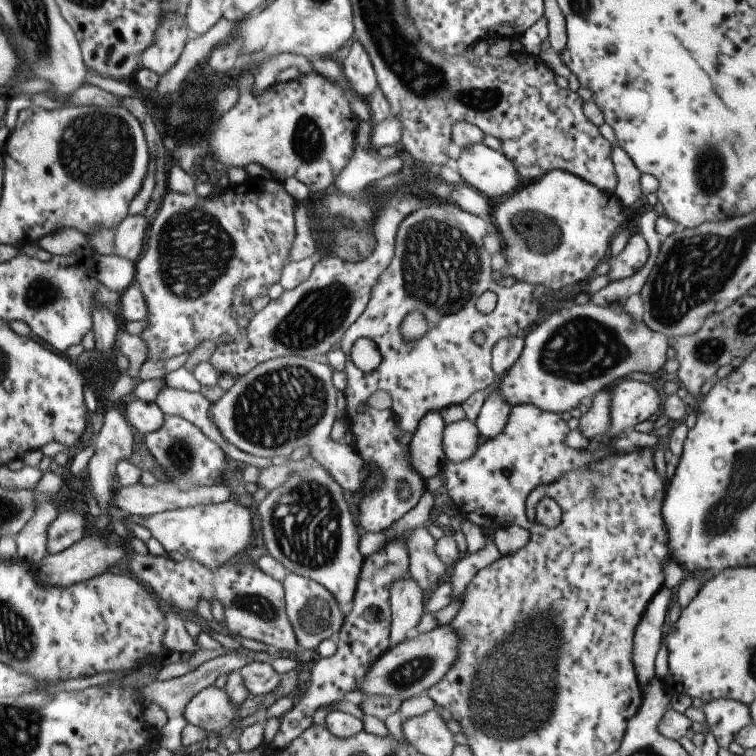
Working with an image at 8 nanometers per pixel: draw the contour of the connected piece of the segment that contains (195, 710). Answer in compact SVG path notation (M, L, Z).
M212 685L195 694L185 704L182 718L185 723L216 736L220 729L229 724L238 708L228 702L223 688L215 688Z

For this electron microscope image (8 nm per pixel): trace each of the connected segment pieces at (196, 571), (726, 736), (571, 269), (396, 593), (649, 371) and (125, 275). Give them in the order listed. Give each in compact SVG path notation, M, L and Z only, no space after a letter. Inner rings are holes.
M131 553L127 565L129 573L135 576L139 585L148 587L151 593L175 611L193 613L199 600L206 600L210 604L216 601L225 616L223 626L231 634L262 642L276 652L293 652L297 649L292 626L284 612L282 584L265 575L255 563L237 558L210 569L188 557L174 562L165 556Z
M719 698L705 703L703 713L708 731L723 749L732 742L737 731L752 723L748 706L730 699Z
M555 170L535 181L524 181L521 188L513 192L513 196L509 196L505 202L492 205L489 212L489 220L496 229L493 234L500 240L501 253L506 261L500 272L531 287L541 285L545 290L561 291L573 285L587 276L597 262L606 258L614 232L625 227L627 222L622 210L612 192L600 192L567 172Z
M410 578L394 581L388 587L388 610L390 611L390 646L405 641L415 632L423 616L426 594Z
M591 303L573 305L553 312L547 320L537 324L525 338L517 361L501 377L496 394L511 407L527 404L542 412L561 413L577 407L581 399L593 397L620 379L638 373L654 376L666 361L668 340L663 334L650 330L642 320L635 320L619 308L599 307Z
M93 254L95 278L110 292L123 291L132 282L135 262L115 255Z

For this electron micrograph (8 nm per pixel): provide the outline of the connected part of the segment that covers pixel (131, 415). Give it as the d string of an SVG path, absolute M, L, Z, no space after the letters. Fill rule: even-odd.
M137 398L128 400L125 408L125 419L137 434L156 432L164 422L164 415L158 410L154 403L142 402Z

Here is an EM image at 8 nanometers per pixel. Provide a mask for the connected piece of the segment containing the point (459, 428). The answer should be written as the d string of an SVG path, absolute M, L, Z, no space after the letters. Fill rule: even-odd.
M462 419L444 426L440 448L446 461L457 463L469 459L479 441L473 420Z

